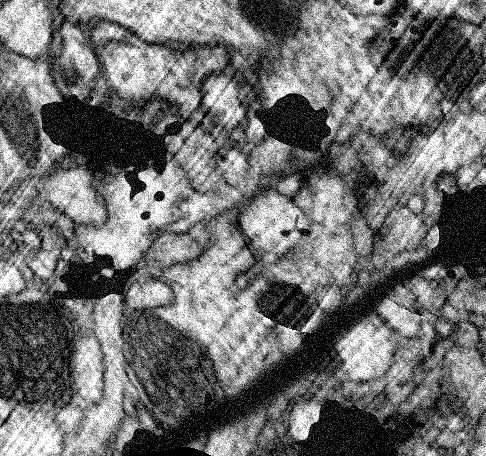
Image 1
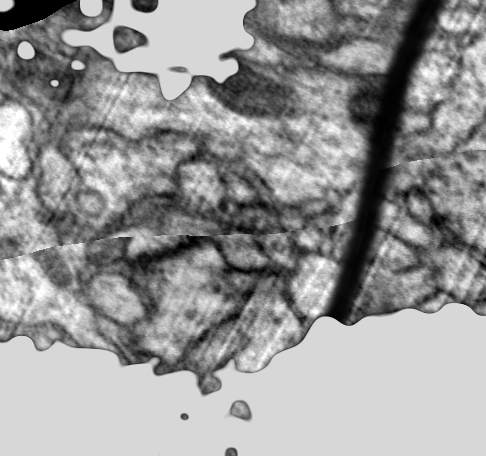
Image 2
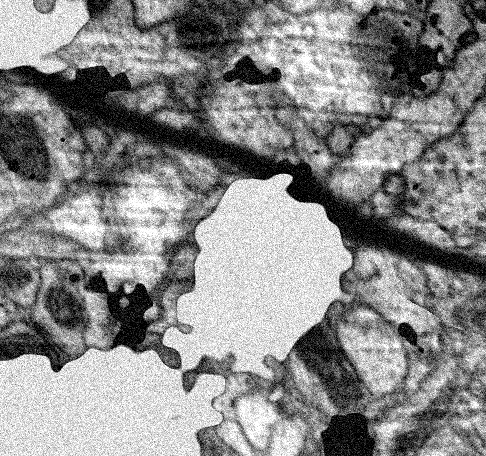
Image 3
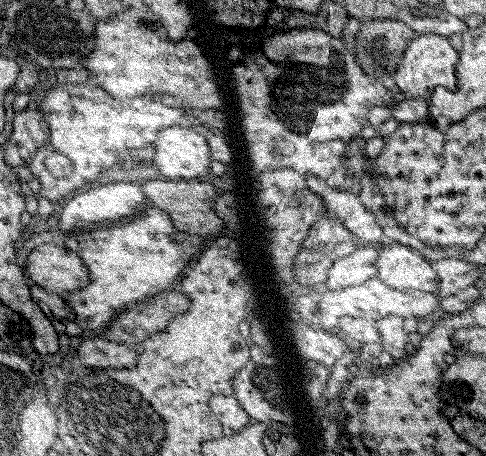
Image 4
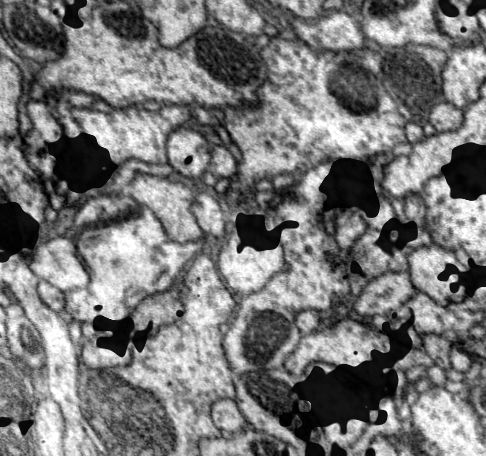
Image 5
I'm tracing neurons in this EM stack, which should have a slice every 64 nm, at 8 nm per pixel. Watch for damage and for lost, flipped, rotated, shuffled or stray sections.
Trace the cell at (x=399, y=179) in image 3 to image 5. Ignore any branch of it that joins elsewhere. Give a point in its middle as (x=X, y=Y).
(x=414, y=208)

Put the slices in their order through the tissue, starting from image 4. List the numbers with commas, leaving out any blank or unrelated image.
4, 2, 5, 1, 3

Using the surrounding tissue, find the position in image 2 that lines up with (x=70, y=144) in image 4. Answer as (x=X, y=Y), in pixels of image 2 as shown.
(x=98, y=182)

